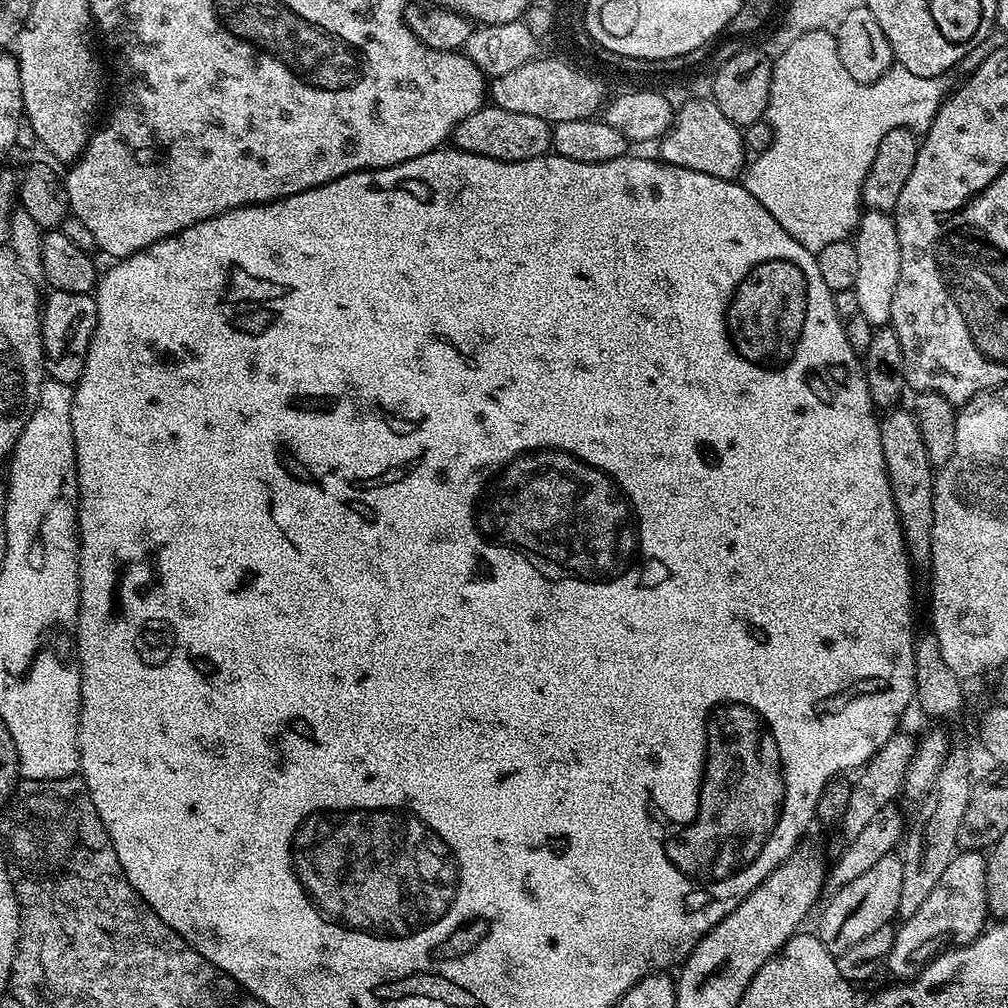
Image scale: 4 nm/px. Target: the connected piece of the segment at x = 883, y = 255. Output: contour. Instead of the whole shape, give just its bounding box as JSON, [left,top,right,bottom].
[854,211,900,326]

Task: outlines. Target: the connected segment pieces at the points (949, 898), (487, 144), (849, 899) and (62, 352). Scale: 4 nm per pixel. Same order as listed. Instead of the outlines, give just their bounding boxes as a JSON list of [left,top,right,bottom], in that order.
[[886,850,989,977],[450,106,553,160],[818,854,903,954],[40,290,96,385]]

